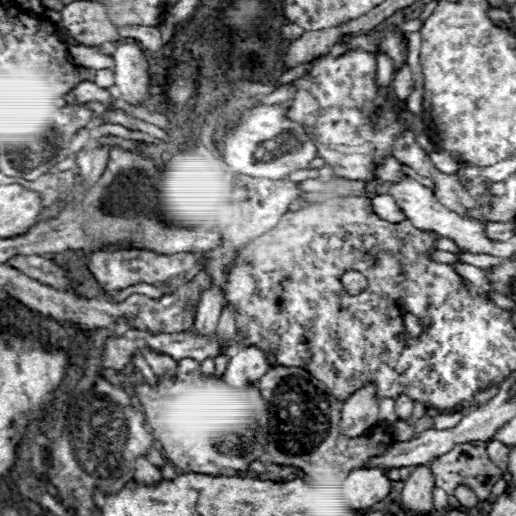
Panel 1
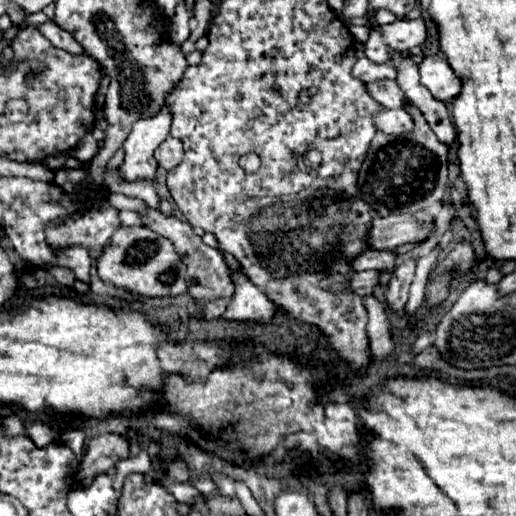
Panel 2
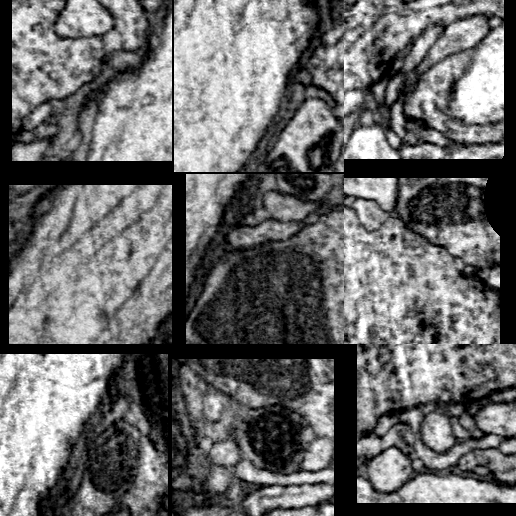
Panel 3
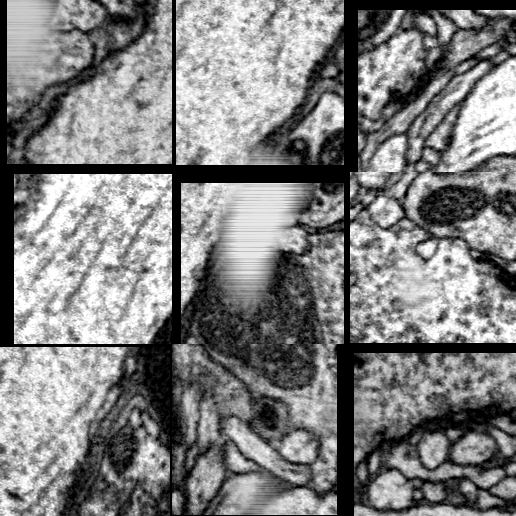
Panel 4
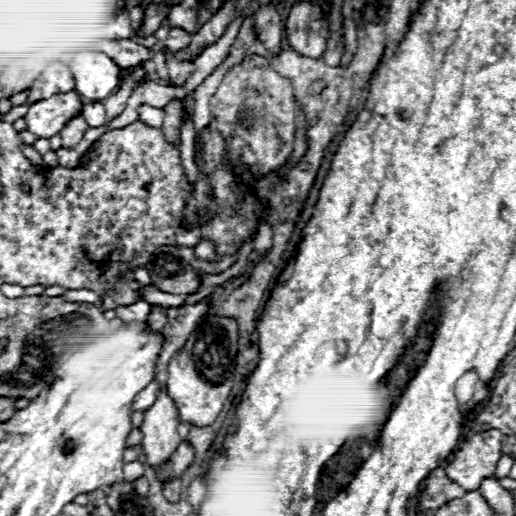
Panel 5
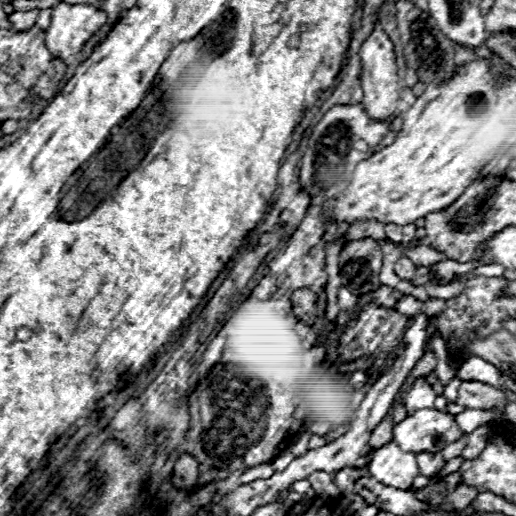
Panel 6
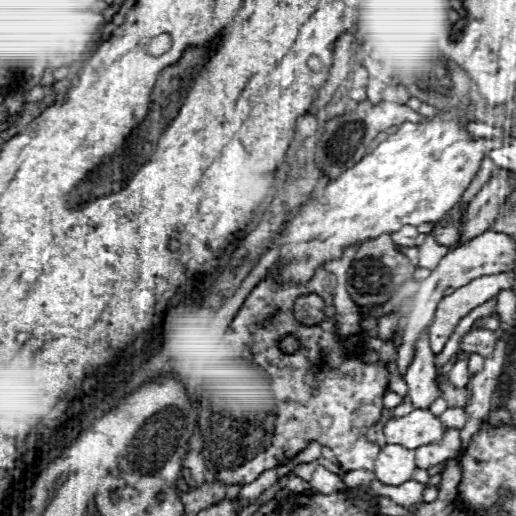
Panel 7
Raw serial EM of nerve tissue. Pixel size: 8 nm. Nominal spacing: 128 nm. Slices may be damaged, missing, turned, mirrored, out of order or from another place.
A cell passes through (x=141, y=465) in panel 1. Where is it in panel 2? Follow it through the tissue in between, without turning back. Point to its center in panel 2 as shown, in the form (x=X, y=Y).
(x=510, y=282)

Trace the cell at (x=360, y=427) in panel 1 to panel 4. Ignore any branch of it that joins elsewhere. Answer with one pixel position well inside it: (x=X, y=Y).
(x=299, y=448)

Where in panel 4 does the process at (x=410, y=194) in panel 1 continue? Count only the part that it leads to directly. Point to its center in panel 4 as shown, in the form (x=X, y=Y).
(x=386, y=170)

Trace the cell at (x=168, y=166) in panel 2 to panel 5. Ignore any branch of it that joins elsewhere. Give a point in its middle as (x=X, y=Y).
(x=137, y=311)

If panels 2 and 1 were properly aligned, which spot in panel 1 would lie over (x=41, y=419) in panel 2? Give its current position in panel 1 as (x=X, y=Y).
(x=175, y=1)

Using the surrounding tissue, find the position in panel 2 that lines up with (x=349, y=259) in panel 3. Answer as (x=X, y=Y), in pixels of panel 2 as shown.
(x=219, y=158)

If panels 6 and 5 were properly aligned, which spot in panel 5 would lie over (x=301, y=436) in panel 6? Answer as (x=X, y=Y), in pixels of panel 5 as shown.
(x=187, y=89)

